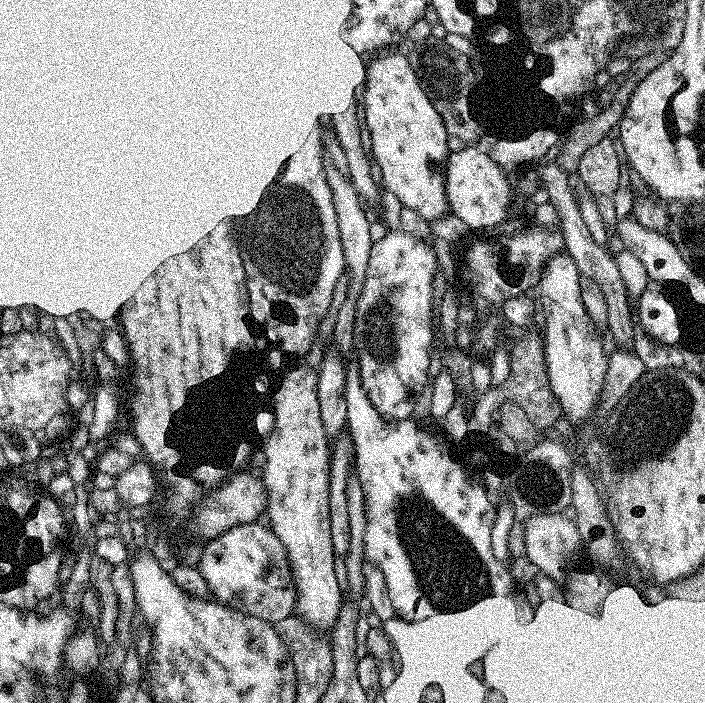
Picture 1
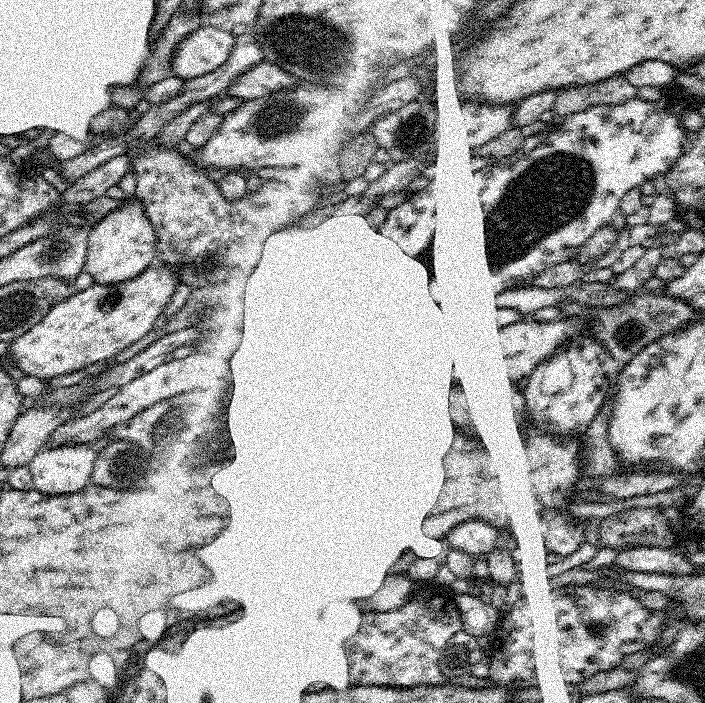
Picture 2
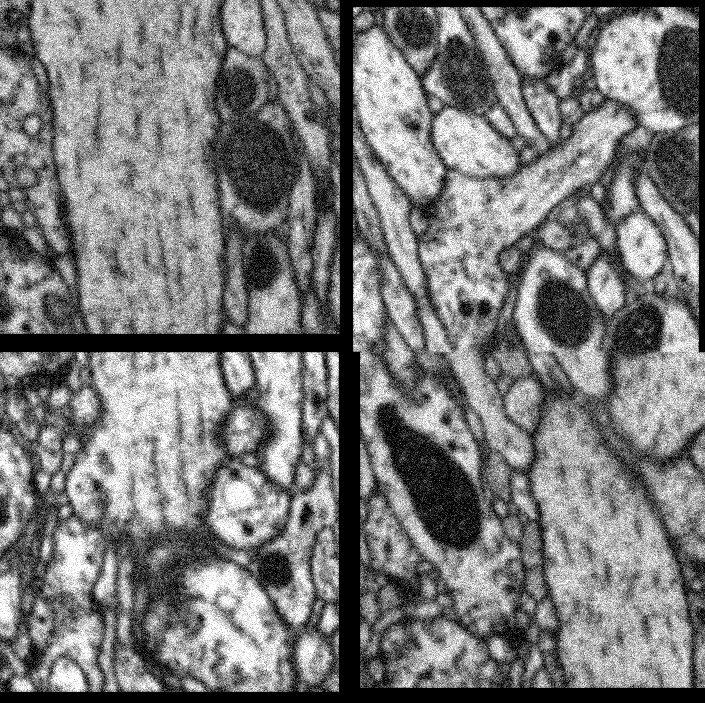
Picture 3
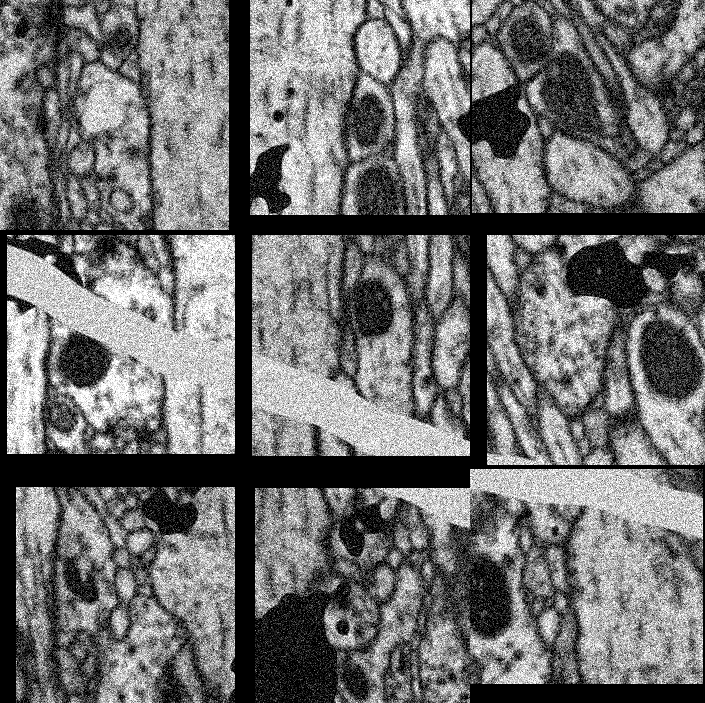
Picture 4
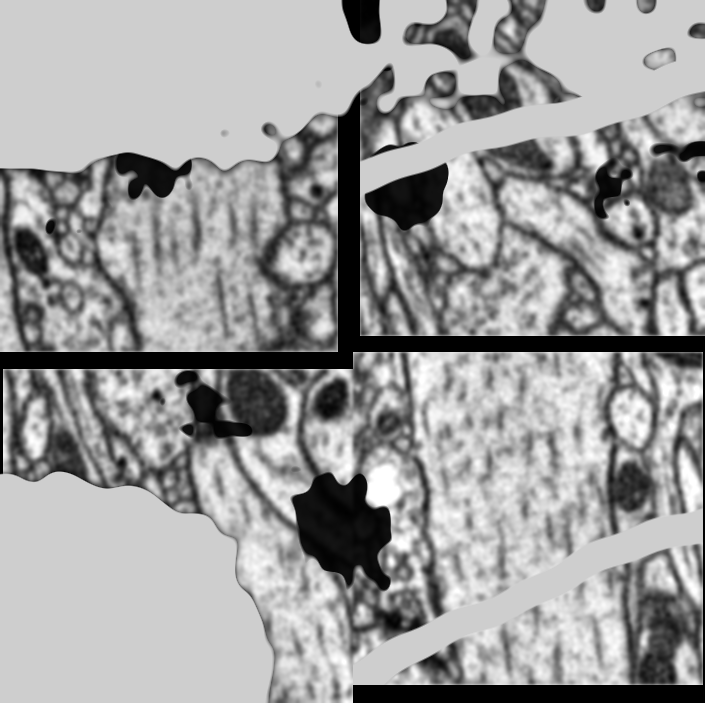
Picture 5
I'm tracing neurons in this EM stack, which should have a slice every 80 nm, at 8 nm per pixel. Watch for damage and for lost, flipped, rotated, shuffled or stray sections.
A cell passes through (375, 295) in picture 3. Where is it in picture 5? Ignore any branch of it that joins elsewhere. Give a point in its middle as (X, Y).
(34, 430)

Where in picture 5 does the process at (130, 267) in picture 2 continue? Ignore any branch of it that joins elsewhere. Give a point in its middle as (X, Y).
(625, 282)

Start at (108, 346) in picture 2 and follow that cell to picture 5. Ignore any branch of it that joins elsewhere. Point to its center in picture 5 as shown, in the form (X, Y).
(458, 201)

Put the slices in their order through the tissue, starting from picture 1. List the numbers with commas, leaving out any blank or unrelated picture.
1, 2, 3, 4, 5

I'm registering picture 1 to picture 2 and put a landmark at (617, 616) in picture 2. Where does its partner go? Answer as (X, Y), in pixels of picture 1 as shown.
(32, 586)

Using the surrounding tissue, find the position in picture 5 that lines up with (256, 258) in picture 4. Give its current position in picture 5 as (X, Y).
(533, 651)

